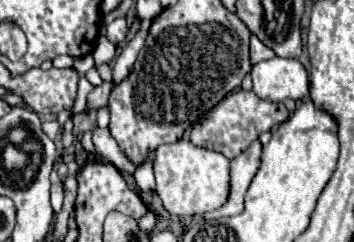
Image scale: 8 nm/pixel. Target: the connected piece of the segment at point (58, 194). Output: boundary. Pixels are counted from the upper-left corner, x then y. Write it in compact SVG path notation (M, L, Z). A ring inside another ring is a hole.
M52 169L52 173L50 173L50 181L52 181L52 191L50 191L50 197L52 197L52 207L54 207L54 211L58 213L58 211L62 209L64 189L62 189L62 181L60 181L60 177L56 175L56 169Z

